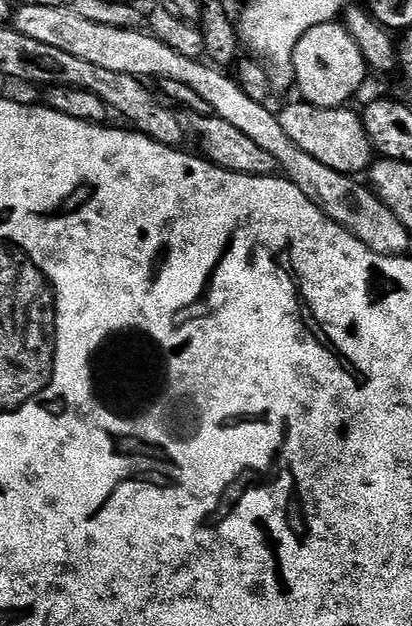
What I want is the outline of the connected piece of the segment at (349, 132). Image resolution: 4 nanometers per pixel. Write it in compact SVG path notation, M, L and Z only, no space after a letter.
M296 100L290 106L279 110L279 117L283 124L283 132L307 152L307 156L315 156L319 164L327 164L327 168L335 168L335 172L343 172L350 176L361 176L368 171L375 161L373 145L365 131L365 120L353 108L319 108L310 102Z

